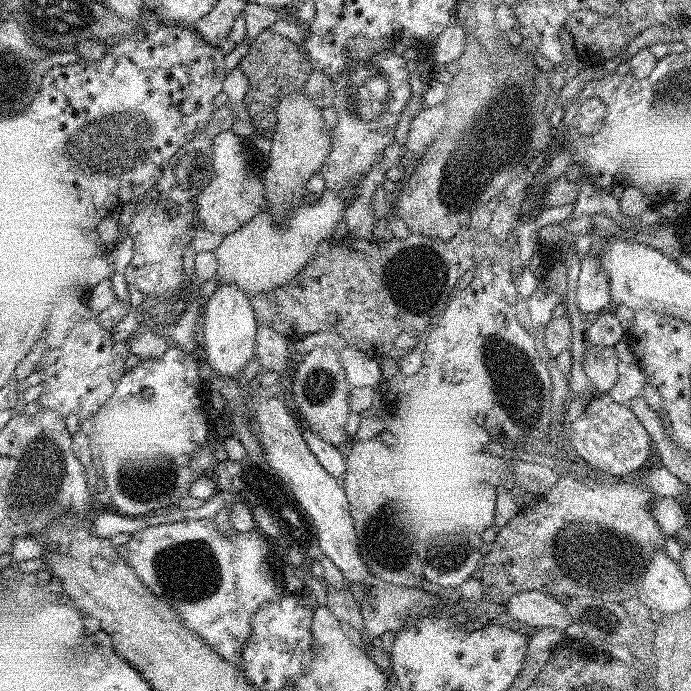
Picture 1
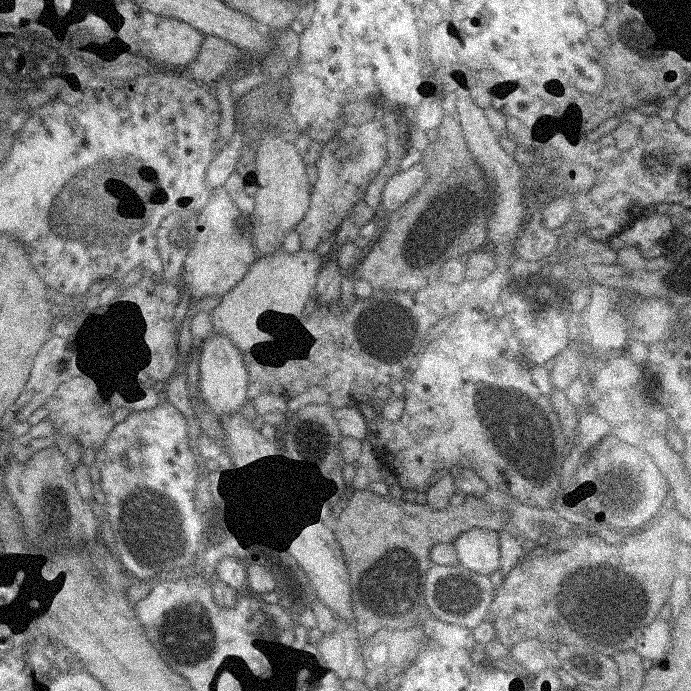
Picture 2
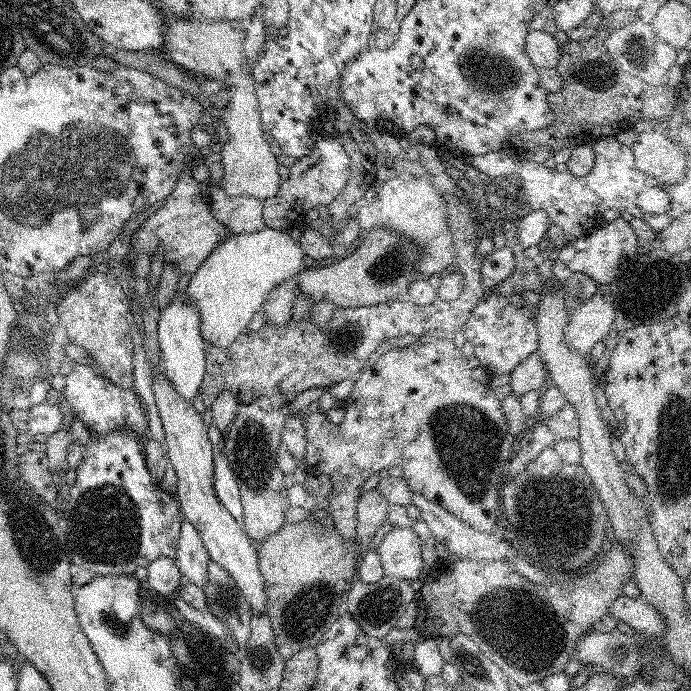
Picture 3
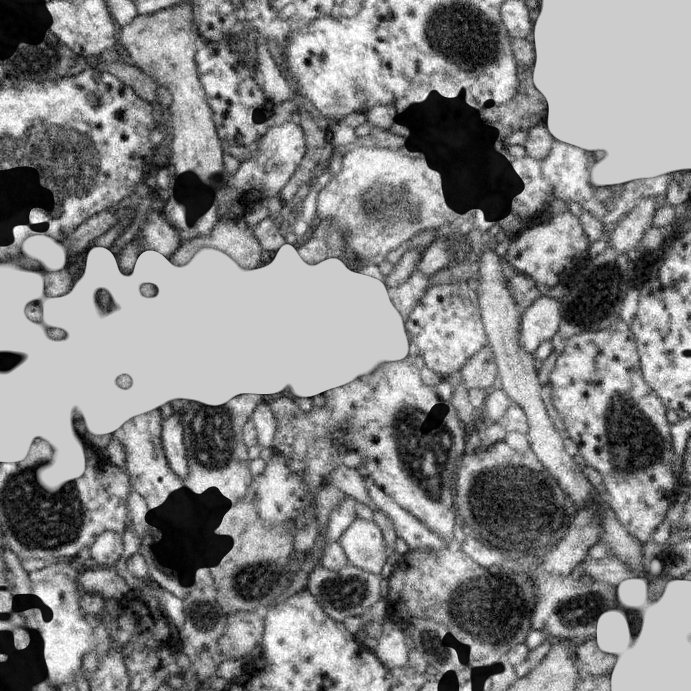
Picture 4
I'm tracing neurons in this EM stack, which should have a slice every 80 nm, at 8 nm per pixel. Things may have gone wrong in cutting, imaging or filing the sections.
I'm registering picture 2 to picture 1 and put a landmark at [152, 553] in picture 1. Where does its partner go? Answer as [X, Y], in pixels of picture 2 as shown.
[157, 616]

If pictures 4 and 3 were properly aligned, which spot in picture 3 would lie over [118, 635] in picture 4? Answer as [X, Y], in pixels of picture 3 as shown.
[176, 665]

